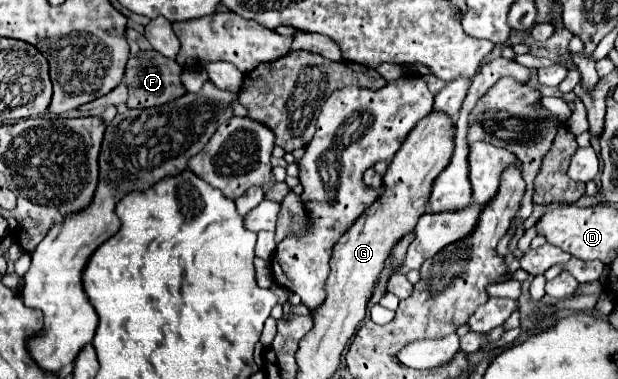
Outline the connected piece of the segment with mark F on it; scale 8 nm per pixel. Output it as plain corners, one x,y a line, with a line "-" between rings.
148,50
138,56
130,56
126,74
124,74
128,90
130,90
130,96
126,102
128,108
152,108
152,106
160,106
164,102
172,102
172,100
184,96
186,88
182,84
180,76
182,76
180,66
172,58
164,58
156,50

